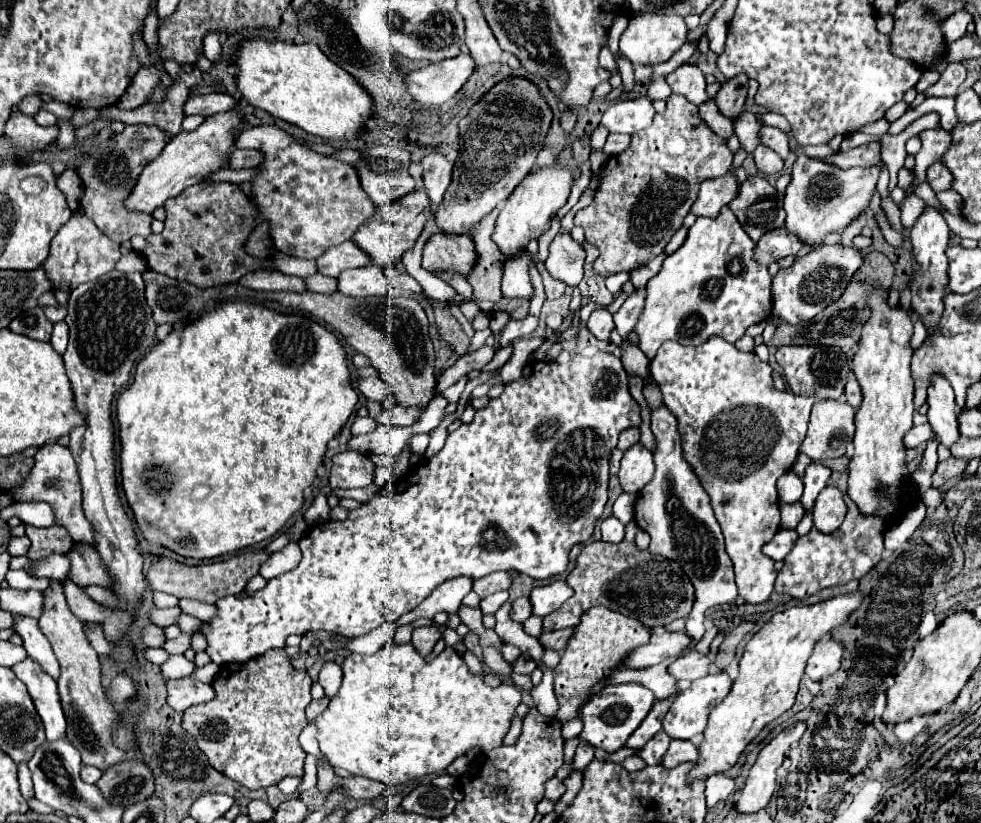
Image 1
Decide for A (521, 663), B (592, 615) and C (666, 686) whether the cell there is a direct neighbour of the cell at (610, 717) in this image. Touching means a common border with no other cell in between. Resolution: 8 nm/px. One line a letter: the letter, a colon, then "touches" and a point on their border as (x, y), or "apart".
A: apart
B: touches (588, 698)
C: touches (635, 681)

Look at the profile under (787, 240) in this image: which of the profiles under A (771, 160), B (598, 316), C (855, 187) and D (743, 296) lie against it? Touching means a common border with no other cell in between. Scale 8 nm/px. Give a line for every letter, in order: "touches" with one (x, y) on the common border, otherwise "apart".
A: apart
B: apart
C: touches (795, 234)
D: touches (755, 259)

